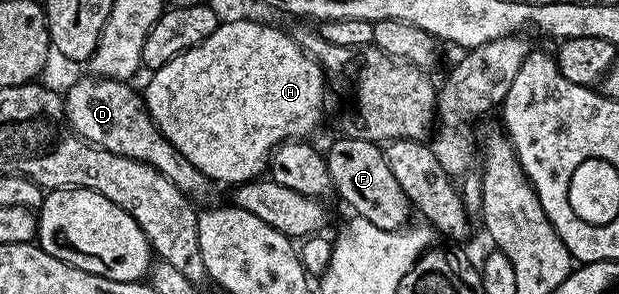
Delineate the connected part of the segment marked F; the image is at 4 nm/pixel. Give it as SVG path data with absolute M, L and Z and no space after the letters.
M345 135L339 137L324 155L333 190L355 216L367 219L384 230L403 228L412 215L412 205L390 171L383 148L377 142Z

